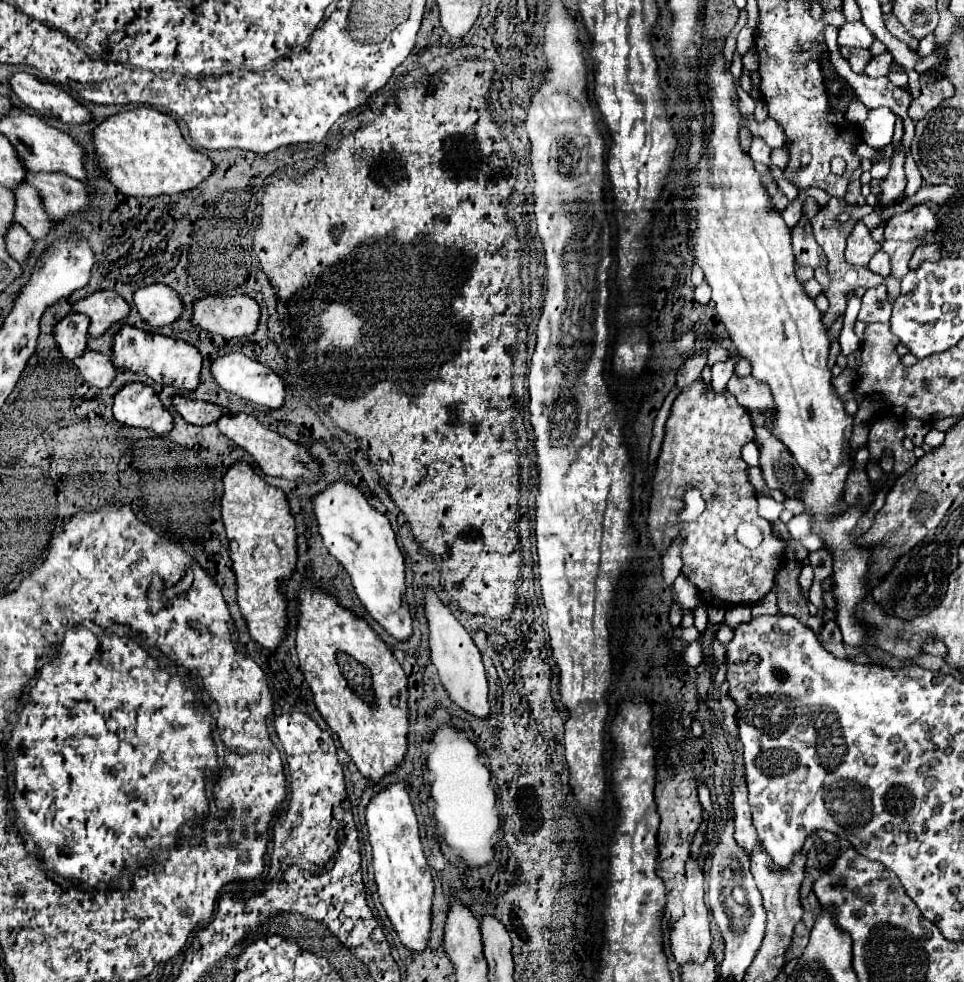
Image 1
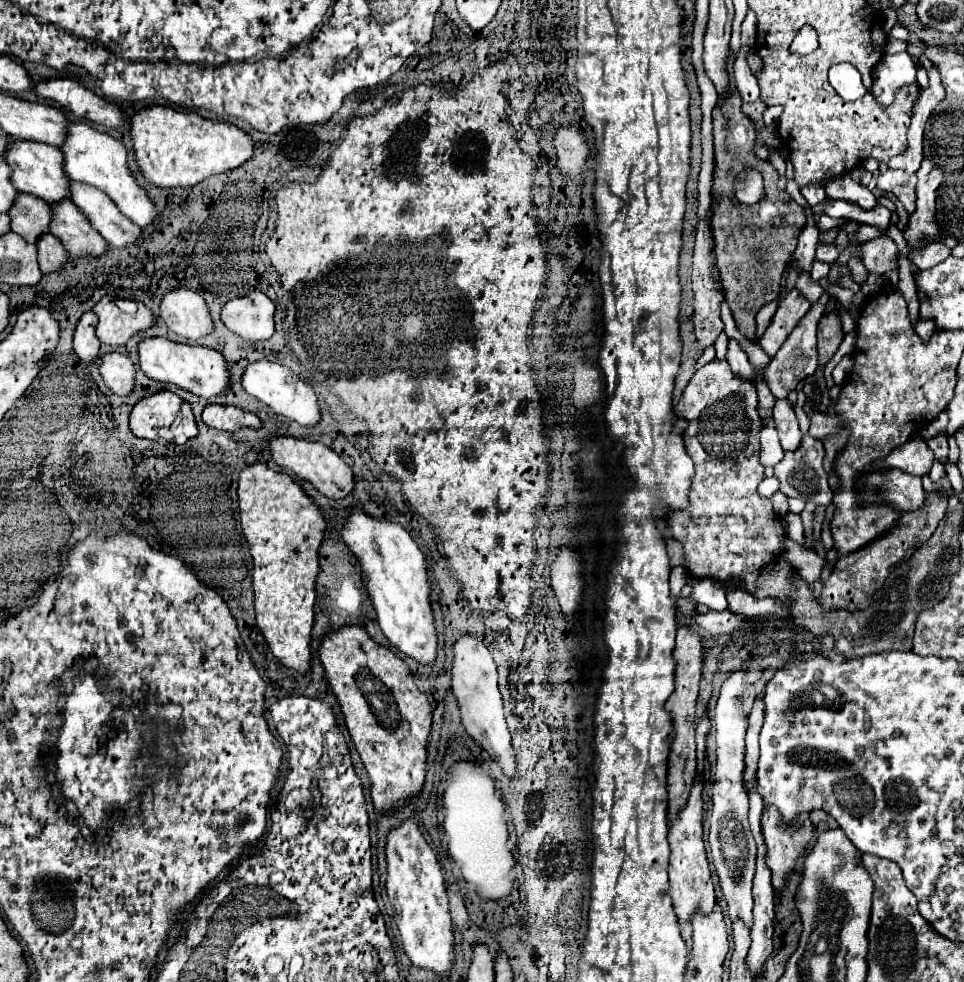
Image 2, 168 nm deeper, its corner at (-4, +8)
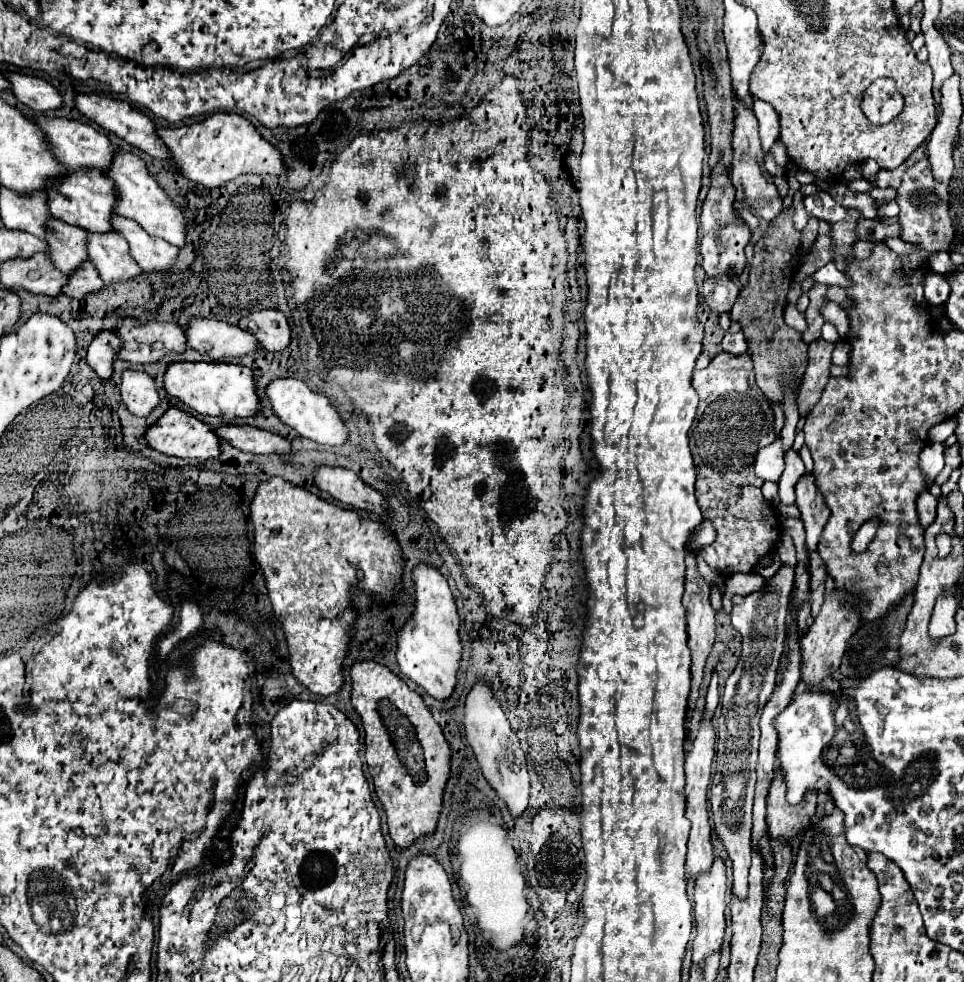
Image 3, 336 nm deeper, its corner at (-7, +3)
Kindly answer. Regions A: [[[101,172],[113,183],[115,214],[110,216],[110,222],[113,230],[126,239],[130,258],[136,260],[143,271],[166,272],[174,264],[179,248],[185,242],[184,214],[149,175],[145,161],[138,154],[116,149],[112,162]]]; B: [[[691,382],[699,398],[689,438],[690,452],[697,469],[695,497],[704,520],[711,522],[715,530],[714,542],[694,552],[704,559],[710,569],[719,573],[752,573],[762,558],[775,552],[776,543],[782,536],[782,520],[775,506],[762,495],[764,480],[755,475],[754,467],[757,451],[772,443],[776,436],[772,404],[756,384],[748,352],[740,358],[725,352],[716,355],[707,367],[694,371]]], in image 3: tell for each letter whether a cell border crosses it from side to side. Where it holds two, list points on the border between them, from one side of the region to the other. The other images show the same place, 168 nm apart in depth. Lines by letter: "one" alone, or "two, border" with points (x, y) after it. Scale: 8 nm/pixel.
A: two, border (115, 214), (132, 218), (149, 234), (163, 238), (179, 247)
B: one

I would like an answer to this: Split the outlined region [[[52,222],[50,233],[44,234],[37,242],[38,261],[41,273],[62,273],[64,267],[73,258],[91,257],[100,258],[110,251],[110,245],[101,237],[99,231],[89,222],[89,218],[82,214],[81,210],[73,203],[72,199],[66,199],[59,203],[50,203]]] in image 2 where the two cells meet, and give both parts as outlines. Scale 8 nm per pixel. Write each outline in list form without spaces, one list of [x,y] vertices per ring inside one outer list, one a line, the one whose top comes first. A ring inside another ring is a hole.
[[[66,199],[50,203],[52,222],[50,234],[61,240],[73,258],[100,258],[110,251],[110,245],[99,231],[89,222],[89,218],[73,203]]]
[[[44,234],[37,242],[38,261],[41,273],[62,273],[64,267],[72,261],[69,251],[62,246],[61,240],[56,236]]]

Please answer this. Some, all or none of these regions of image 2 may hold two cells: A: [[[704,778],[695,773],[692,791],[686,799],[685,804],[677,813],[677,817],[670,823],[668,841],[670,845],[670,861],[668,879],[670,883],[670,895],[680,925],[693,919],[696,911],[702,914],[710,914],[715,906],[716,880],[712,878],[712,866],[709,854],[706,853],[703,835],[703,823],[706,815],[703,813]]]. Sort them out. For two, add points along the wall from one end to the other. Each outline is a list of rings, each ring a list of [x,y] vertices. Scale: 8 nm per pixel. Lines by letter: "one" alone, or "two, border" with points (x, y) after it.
A: one

